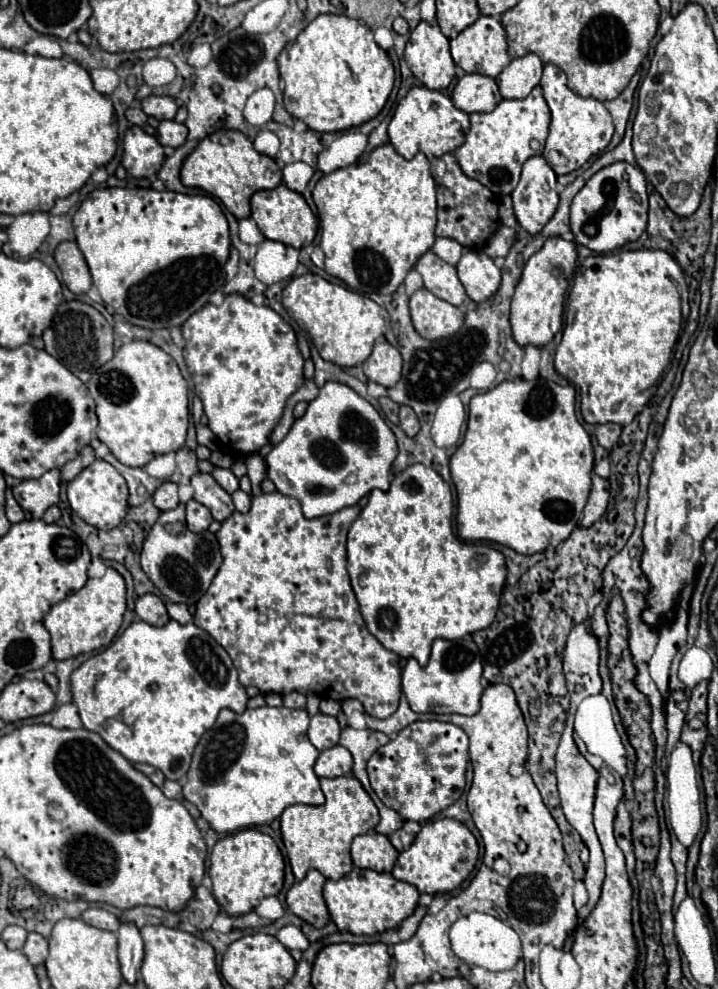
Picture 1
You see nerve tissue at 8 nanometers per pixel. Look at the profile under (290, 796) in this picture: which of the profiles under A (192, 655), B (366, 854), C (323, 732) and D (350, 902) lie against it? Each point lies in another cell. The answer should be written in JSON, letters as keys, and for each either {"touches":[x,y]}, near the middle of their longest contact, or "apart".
{"A":{"touches":[207,730]},"B":"apart","C":{"touches":[309,737]},"D":"apart"}

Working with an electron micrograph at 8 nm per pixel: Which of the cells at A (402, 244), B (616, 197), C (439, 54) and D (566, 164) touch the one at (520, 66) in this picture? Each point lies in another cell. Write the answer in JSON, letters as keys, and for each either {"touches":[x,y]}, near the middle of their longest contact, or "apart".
{"A":"apart","B":"apart","C":"apart","D":{"touches":[541,75]}}

